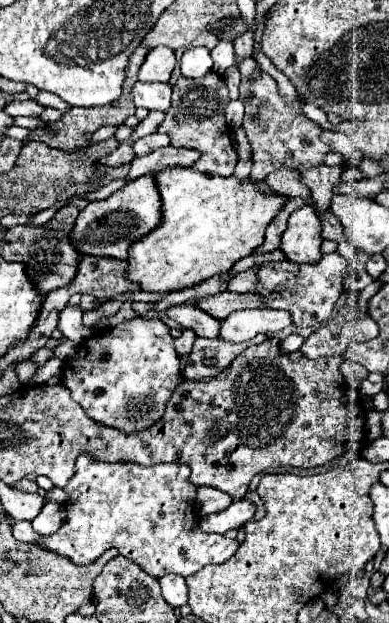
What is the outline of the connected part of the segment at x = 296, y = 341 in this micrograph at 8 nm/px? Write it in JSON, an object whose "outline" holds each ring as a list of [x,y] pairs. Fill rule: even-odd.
{"outline":[[[290,335],[290,337],[286,337],[284,341],[280,341],[280,347],[278,347],[278,349],[280,349],[282,355],[288,355],[288,353],[298,351],[302,343],[304,343],[304,339],[302,339],[300,335]]]}

